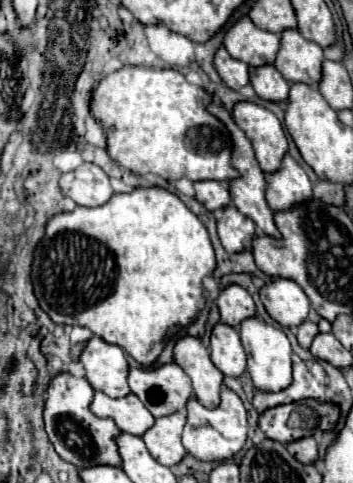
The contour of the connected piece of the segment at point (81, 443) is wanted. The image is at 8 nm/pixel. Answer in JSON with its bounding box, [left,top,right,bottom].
[43,373,121,467]

